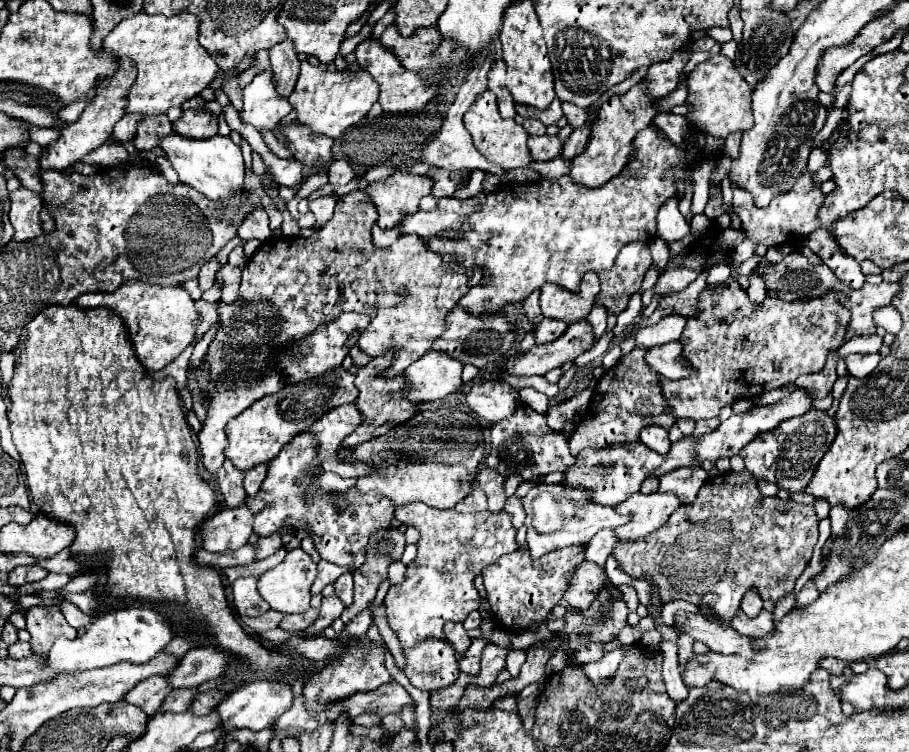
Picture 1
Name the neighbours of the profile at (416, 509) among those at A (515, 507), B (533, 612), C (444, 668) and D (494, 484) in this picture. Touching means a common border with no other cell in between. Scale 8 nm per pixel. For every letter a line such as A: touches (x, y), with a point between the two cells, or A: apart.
A: touches (510, 519)
B: touches (498, 559)
C: touches (426, 639)
D: touches (486, 501)

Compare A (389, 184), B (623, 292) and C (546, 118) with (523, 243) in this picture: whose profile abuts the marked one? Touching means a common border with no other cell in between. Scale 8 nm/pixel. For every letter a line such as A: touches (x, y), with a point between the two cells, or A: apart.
A: touches (410, 214)
B: touches (619, 252)
C: apart

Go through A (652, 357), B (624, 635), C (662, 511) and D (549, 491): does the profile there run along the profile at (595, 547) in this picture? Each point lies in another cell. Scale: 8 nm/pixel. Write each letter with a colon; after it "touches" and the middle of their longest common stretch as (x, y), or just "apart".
A: apart
B: apart
C: touches (615, 536)
D: touches (597, 532)

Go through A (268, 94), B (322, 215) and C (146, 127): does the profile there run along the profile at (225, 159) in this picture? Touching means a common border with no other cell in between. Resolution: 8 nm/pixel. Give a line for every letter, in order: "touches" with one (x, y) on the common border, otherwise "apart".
A: apart
B: apart
C: touches (164, 137)

